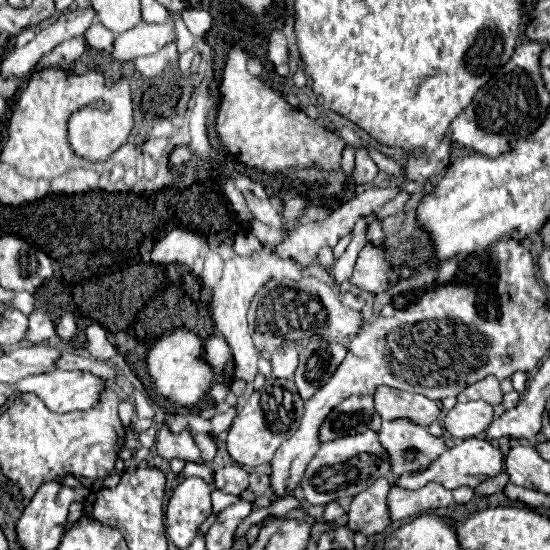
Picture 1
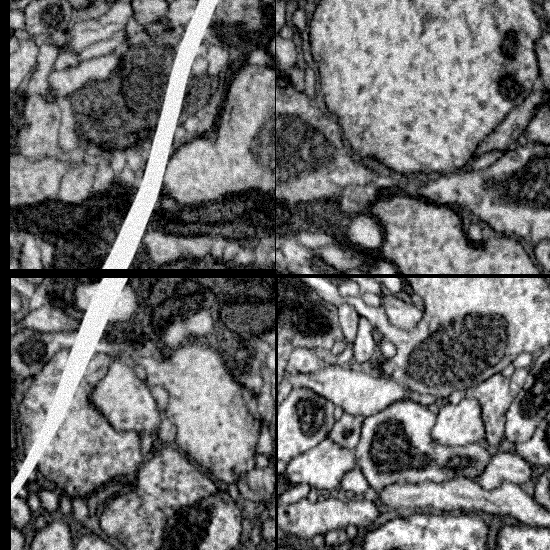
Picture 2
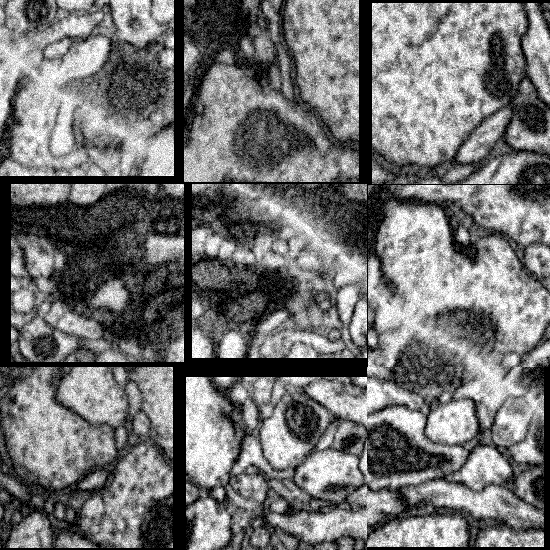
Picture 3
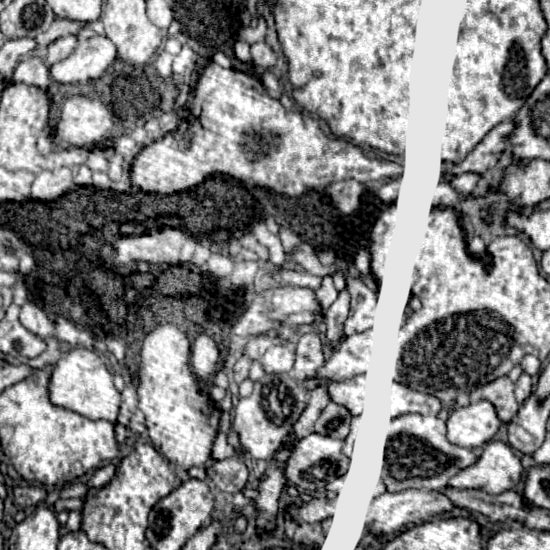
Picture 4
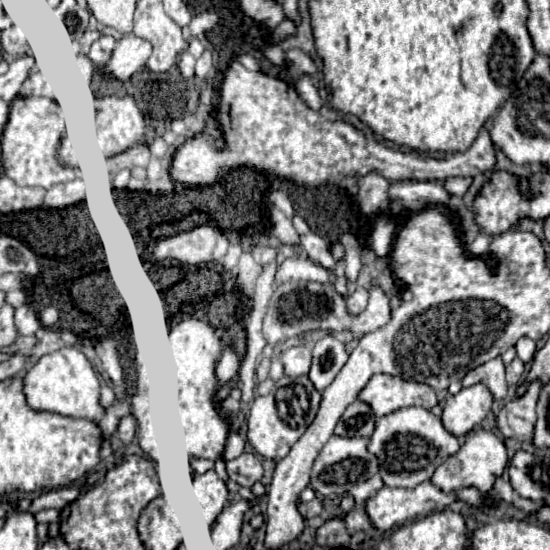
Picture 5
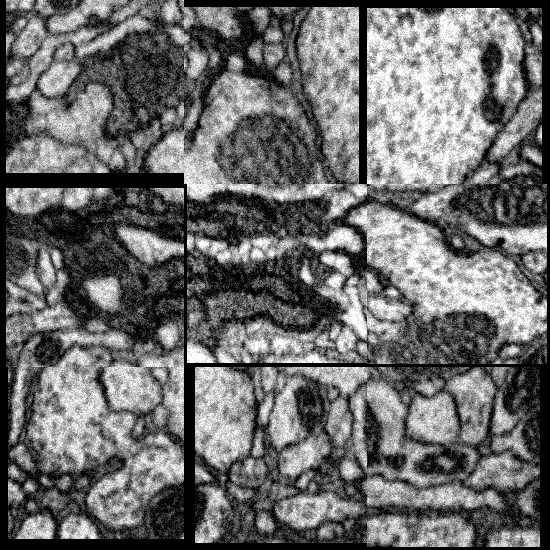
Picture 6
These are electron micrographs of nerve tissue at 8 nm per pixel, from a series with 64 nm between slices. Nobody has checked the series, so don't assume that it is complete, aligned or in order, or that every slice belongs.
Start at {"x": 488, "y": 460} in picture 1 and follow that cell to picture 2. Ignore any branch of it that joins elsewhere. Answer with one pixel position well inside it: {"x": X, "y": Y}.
{"x": 506, "y": 468}

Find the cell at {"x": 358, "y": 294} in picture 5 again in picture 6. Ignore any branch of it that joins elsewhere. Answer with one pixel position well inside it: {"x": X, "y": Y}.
{"x": 347, "y": 341}

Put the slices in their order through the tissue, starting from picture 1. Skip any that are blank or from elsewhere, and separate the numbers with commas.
1, 5, 4, 3, 2, 6

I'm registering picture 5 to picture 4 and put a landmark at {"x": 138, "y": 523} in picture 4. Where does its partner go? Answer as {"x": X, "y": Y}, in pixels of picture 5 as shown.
{"x": 121, "y": 528}

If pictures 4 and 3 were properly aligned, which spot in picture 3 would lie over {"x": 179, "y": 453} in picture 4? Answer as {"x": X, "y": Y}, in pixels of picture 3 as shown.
{"x": 195, "y": 467}

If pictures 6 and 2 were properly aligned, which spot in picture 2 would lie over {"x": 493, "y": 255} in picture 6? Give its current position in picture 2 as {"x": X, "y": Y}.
{"x": 505, "y": 245}

